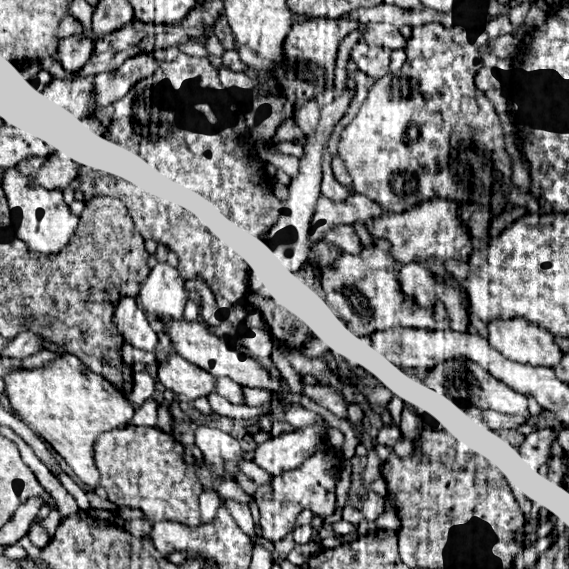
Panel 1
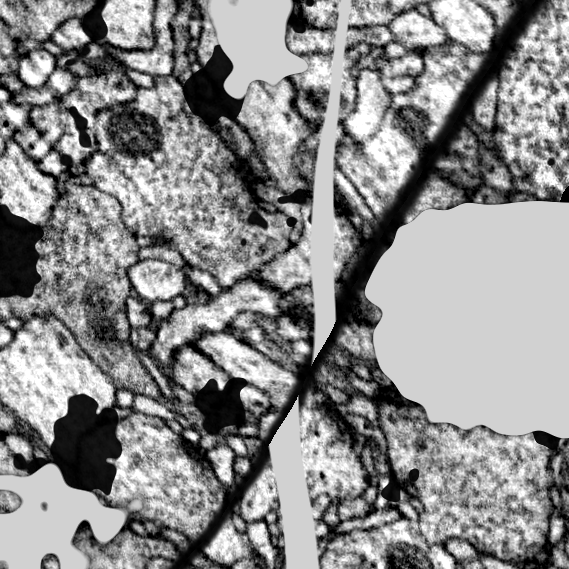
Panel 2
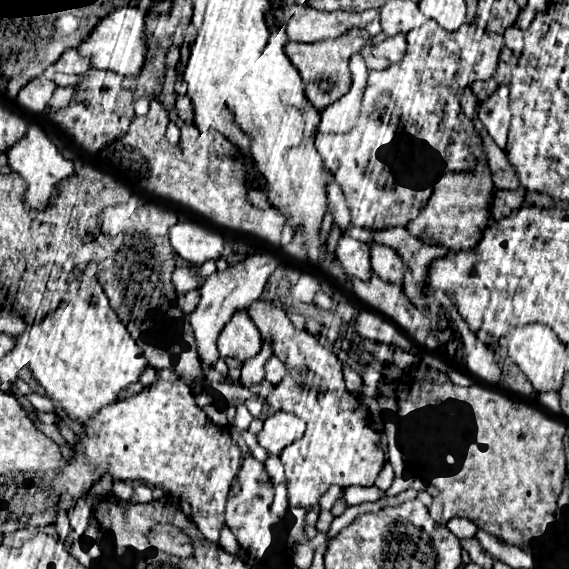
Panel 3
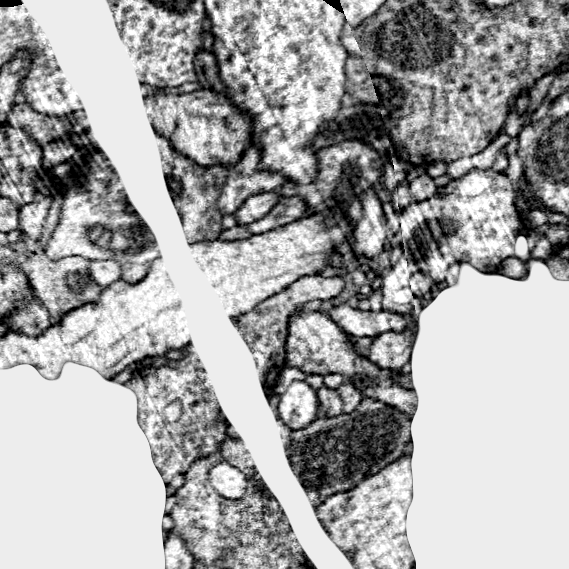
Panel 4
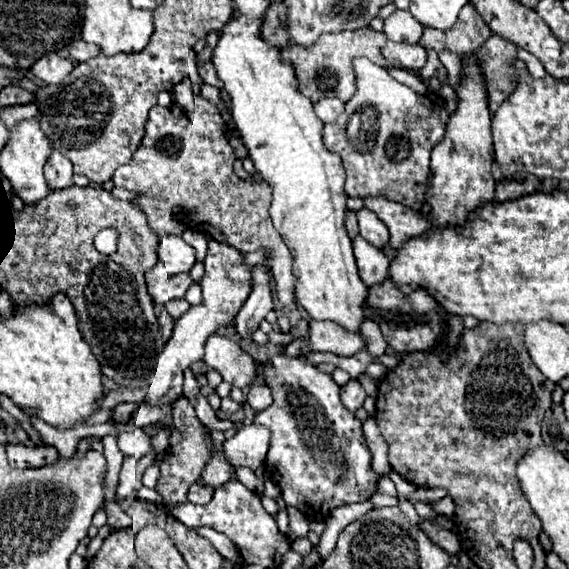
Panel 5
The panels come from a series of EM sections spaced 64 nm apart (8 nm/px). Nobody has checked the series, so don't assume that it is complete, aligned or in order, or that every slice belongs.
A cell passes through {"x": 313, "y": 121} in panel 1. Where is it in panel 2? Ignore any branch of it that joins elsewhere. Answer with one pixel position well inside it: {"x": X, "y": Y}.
{"x": 354, "y": 200}

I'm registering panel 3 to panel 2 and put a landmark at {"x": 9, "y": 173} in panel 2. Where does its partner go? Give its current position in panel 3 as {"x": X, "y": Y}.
{"x": 30, "y": 163}

